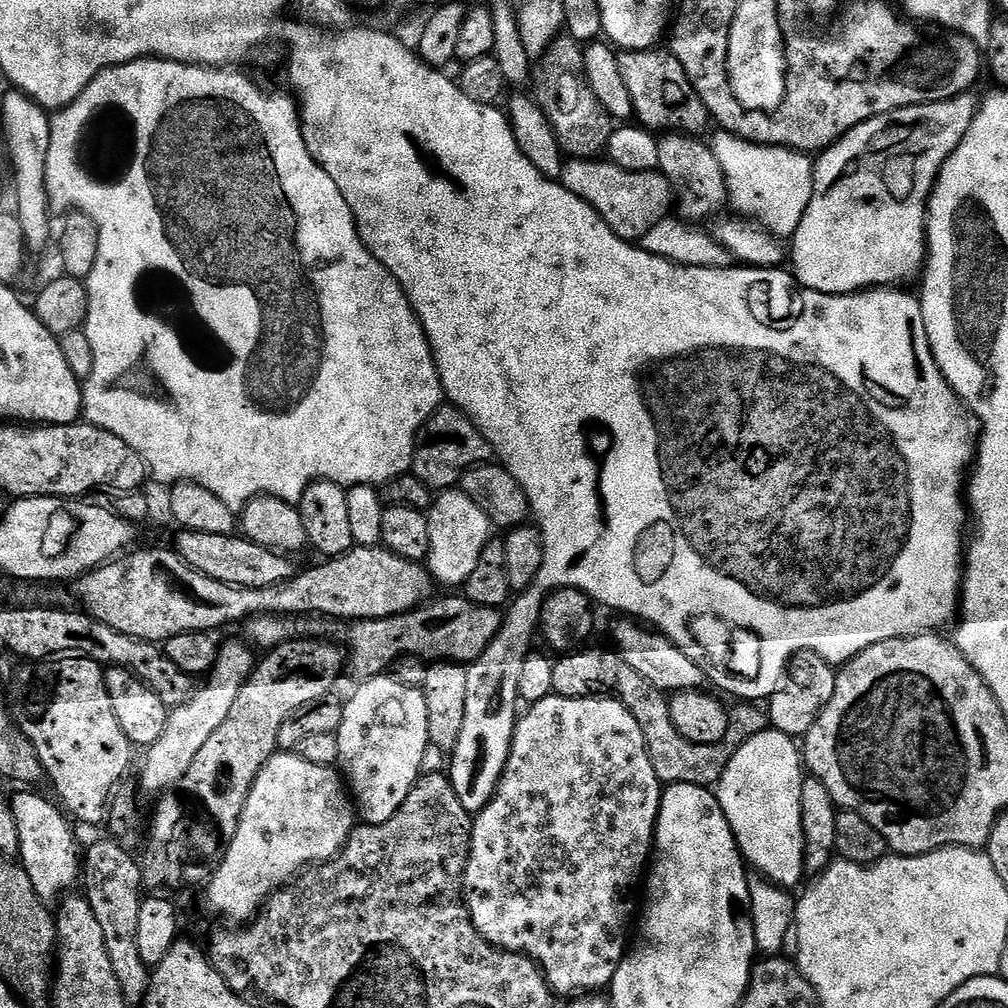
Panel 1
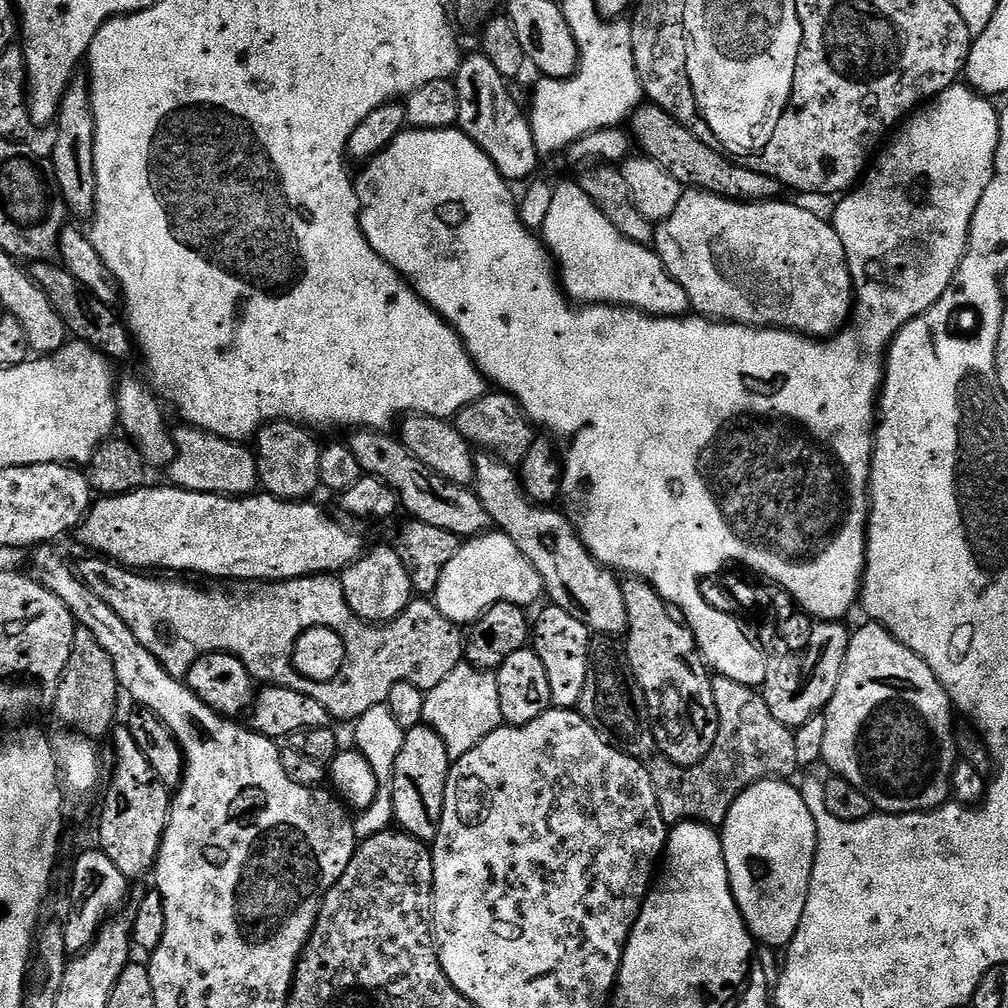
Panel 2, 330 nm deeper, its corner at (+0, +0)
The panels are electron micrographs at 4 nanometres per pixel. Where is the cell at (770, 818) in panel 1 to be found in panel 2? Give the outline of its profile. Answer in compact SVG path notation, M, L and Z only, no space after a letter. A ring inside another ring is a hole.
M769 778L759 780L757 784L752 784L747 790L742 793L739 798L732 803L730 810L726 814L722 831L720 832L720 841L722 842L722 850L726 854L726 870L730 878L730 886L732 893L736 899L738 910L744 916L744 920L748 923L748 930L753 937L761 945L767 946L773 950L783 949L792 941L794 934L798 930L798 922L802 922L802 910L806 910L806 898L810 890L810 878L814 870L814 858L816 857L816 823L810 814L810 810L806 806L806 802L802 798L799 787L784 778Z

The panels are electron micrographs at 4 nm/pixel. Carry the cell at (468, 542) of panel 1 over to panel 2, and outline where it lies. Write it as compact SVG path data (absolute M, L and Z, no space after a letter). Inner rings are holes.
M489 530L480 536L473 536L461 543L458 554L446 562L446 570L442 570L442 578L438 578L438 586L434 593L434 602L450 622L461 626L471 626L490 606L498 602L510 602L521 606L529 606L539 596L545 595L544 583L530 566L530 562L510 542L510 538L499 530Z

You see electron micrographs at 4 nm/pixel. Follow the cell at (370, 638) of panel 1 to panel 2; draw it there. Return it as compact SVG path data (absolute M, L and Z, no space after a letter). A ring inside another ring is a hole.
M92 558L96 560L88 560L82 567L82 578L90 590L94 590L94 594L98 594L98 598L102 598L102 602L106 602L106 606L110 606L110 610L114 610L114 614L118 614L118 618L122 618L122 622L126 622L126 626L130 626L130 630L134 630L134 638L138 638L138 642L142 642L142 646L146 646L146 650L150 650L150 654L154 654L154 658L158 658L158 662L172 676L181 678L187 677L190 666L194 666L194 662L198 662L198 658L202 658L211 652L225 652L234 658L238 658L246 666L246 670L251 674L253 681L263 682L265 685L277 684L283 688L290 690L298 690L298 694L310 694L310 698L314 698L317 702L322 702L322 706L326 706L326 710L331 714L333 721L349 720L355 722L359 720L362 714L366 714L366 710L370 710L379 704L387 704L388 695L392 687L398 682L405 680L406 682L414 682L414 686L418 686L427 694L434 686L438 686L438 682L442 682L442 678L446 678L446 674L450 674L450 670L454 670L464 660L464 642L465 633L462 631L461 625L450 622L450 618L446 618L446 614L442 614L442 610L438 610L438 606L428 598L414 598L406 606L406 610L398 618L388 621L387 624L367 624L365 620L360 618L346 602L346 594L342 590L342 582L339 575L321 574L319 576L299 576L293 580L277 580L275 582L264 582L259 586L252 586L249 592L211 592L208 588L195 588L192 584L183 584L183 579L168 578L172 580L155 580L155 575L141 574L139 571L131 568L125 568L107 558ZM308 632L308 645L304 648L304 672L296 665L296 643L303 638Z

